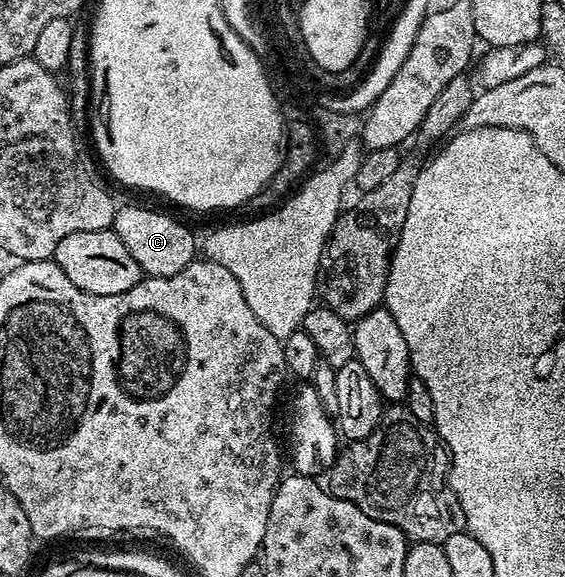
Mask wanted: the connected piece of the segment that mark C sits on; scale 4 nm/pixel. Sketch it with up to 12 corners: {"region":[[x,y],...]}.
{"region":[[120,204],[113,232],[148,277],[196,260],[175,217]]}

